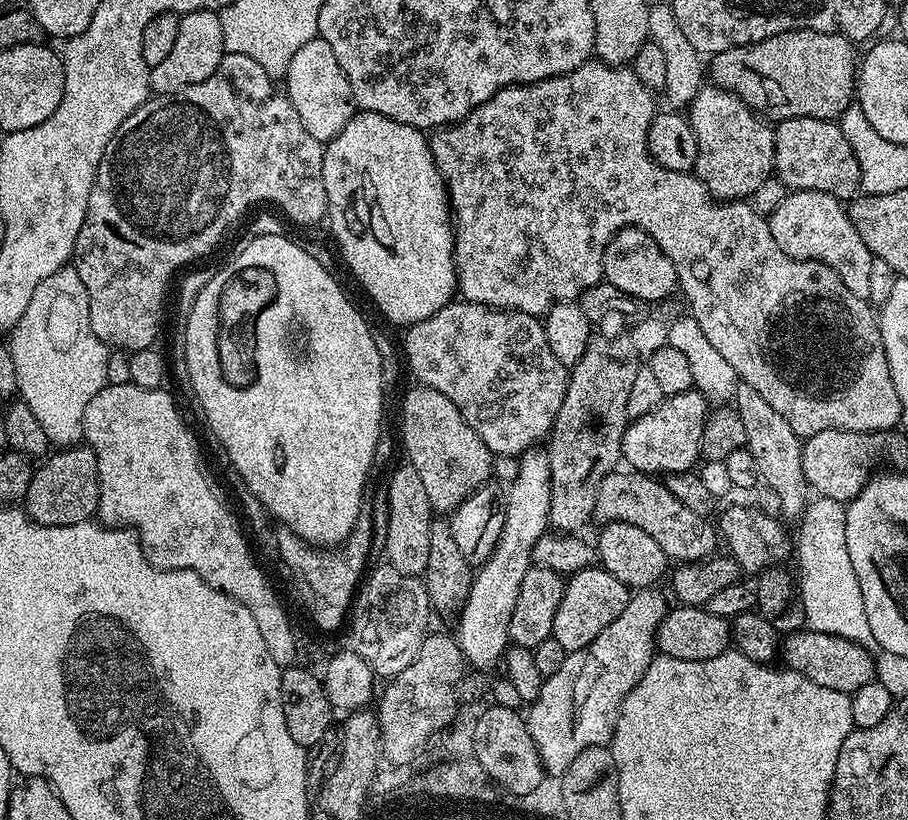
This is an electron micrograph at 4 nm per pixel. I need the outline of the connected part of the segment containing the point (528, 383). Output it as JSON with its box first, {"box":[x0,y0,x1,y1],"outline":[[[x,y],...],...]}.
{"box":[404,302,569,458],"outline":[[[453,302],[442,306],[438,314],[430,314],[422,322],[411,325],[404,336],[404,356],[408,359],[408,368],[417,376],[419,383],[425,388],[438,390],[438,394],[446,394],[454,406],[466,418],[466,422],[478,434],[478,438],[487,446],[493,457],[513,456],[519,458],[525,452],[535,449],[540,439],[547,437],[552,430],[552,423],[558,414],[558,409],[562,406],[562,398],[566,398],[566,386],[568,385],[569,369],[558,358],[554,358],[554,353],[550,351],[550,342],[546,342],[546,330],[543,323],[537,317],[526,314],[525,312],[509,312],[503,308],[487,308],[485,304],[470,304],[467,302]]]}

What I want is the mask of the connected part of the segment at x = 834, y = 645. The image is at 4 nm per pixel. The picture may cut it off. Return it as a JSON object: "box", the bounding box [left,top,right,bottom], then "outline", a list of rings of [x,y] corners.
{"box":[782,630,877,694],"outline":[[[801,630],[787,633],[782,640],[782,660],[783,656],[785,660],[783,663],[791,671],[810,678],[810,682],[826,686],[826,690],[851,694],[877,679],[876,664],[868,655],[869,653],[859,644],[850,642],[846,638],[838,638],[834,634]]]}

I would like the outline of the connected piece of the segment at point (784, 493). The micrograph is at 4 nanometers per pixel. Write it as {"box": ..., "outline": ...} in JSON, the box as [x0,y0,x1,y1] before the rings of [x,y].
{"box":[734,382,810,518],"outline":[[[740,382],[734,397],[734,407],[738,418],[742,418],[742,426],[746,430],[746,447],[754,454],[754,463],[758,465],[758,474],[763,487],[768,487],[776,495],[780,503],[781,517],[799,518],[810,499],[810,489],[806,482],[806,474],[802,474],[802,440],[790,430],[790,422],[754,390],[754,386]]]}

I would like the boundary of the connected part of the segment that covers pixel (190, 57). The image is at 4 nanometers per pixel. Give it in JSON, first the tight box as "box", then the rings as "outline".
{"box":[148,10,225,96],"outline":[[[198,10],[183,13],[178,22],[178,38],[166,59],[150,69],[148,87],[155,95],[169,96],[186,86],[206,82],[206,78],[210,78],[210,74],[218,70],[218,62],[222,62],[225,54],[219,11]]]}

